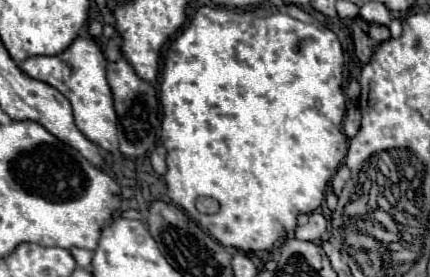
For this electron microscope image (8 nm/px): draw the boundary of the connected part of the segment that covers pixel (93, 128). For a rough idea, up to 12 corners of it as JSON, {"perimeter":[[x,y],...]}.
{"perimeter":[[91,38],[19,68],[71,102],[87,140],[117,150],[107,60]]}

